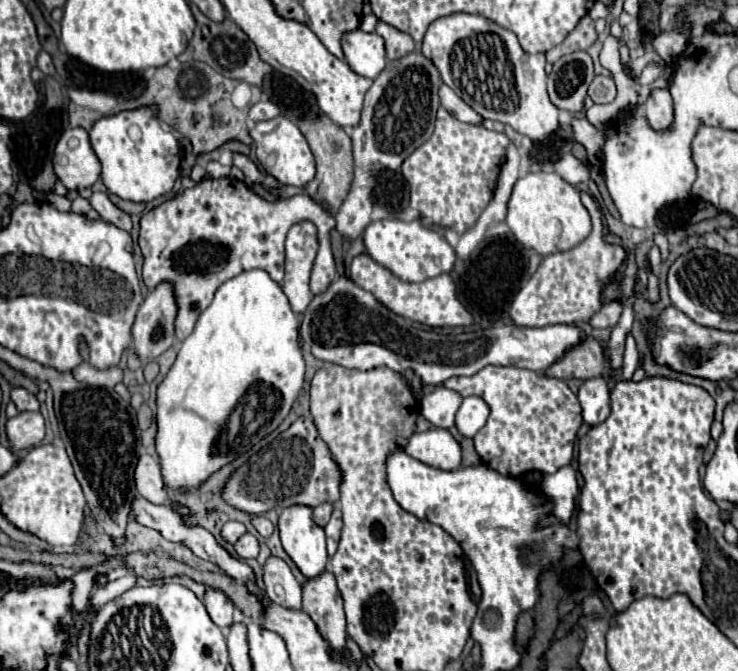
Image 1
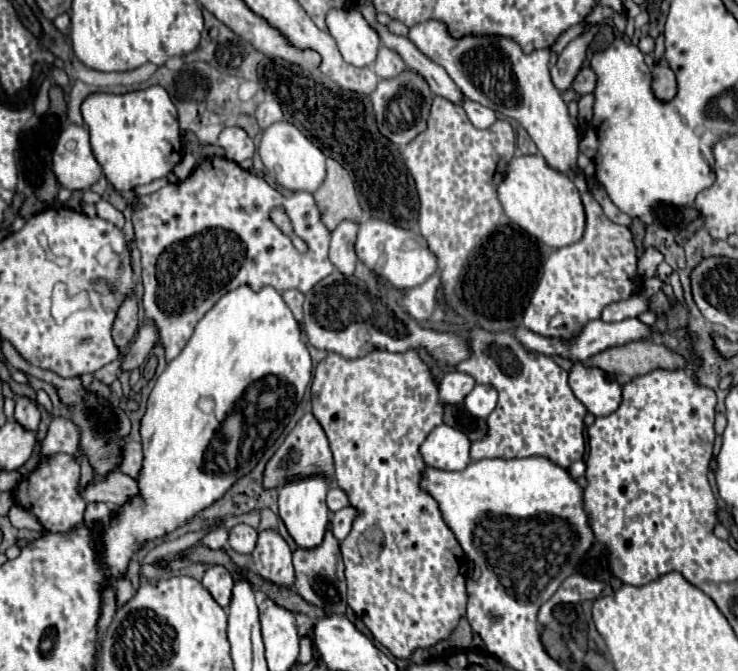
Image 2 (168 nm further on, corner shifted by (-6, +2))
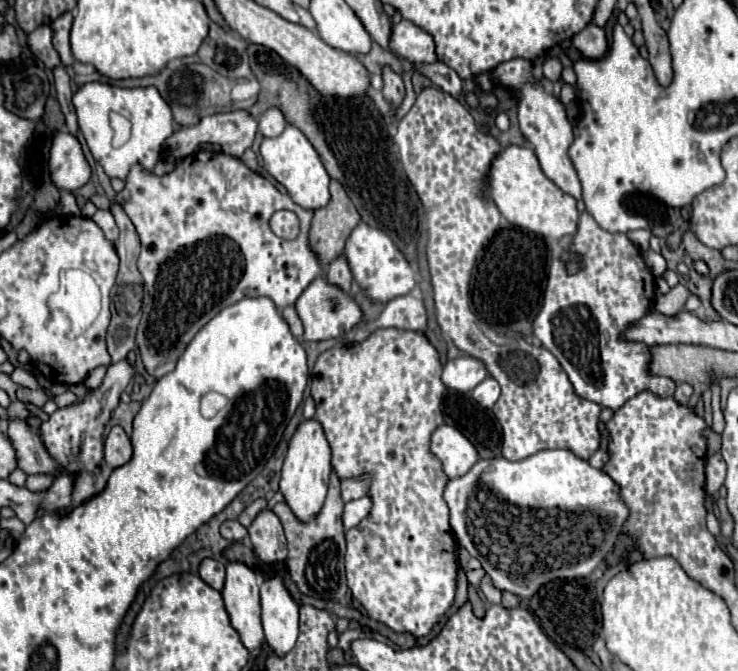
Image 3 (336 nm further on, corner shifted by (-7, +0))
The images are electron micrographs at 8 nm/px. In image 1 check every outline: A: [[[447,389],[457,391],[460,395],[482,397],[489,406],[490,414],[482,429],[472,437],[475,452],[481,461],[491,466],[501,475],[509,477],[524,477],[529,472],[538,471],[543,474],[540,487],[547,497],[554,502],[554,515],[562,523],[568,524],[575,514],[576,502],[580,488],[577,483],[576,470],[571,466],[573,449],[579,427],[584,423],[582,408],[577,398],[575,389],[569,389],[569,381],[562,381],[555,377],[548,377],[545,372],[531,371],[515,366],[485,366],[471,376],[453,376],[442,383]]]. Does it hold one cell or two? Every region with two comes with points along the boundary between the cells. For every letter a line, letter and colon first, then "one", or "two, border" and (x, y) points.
A: two, border (570, 464), (561, 466), (556, 471), (543, 476)

